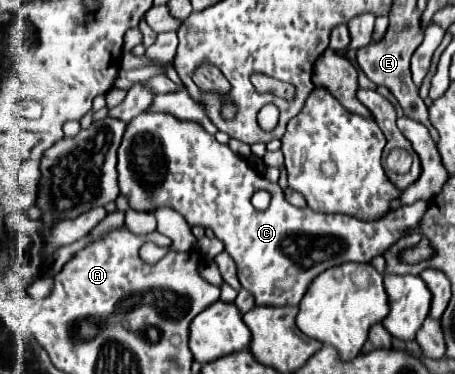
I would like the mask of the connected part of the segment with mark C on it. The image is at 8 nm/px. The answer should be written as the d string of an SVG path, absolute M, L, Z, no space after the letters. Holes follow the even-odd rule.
M161 112L139 114L127 124L123 142L119 146L117 172L121 194L129 198L131 208L153 212L159 206L171 206L191 226L199 224L211 228L213 234L225 244L229 256L235 260L239 282L255 296L257 306L297 306L309 282L317 274L343 262L369 262L373 256L383 254L403 236L407 228L415 226L427 210L427 202L417 200L411 206L391 210L381 220L361 222L347 214L321 214L309 208L297 208L283 198L279 184L261 178L241 156L231 152L229 146L219 144L203 126L197 126L197 122L181 122L179 118ZM259 188L265 188L271 194L271 204L263 212L251 204L251 196Z

